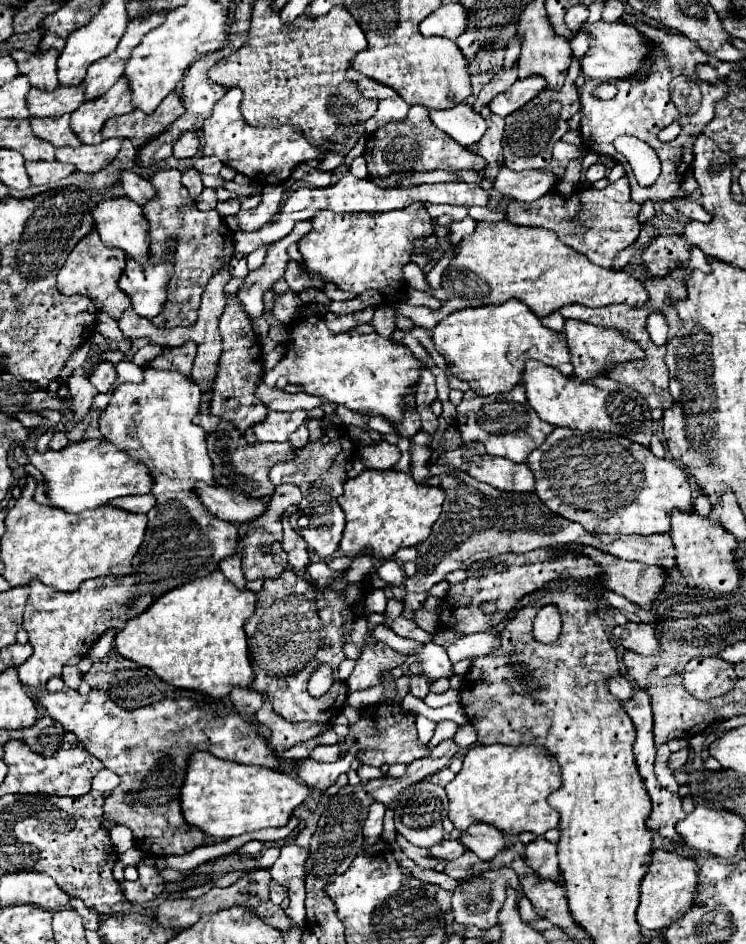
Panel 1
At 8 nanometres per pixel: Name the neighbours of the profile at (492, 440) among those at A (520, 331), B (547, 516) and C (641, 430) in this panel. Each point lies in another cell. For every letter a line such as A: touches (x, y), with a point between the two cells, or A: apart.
A: touches (494, 394)
B: apart
C: touches (534, 409)

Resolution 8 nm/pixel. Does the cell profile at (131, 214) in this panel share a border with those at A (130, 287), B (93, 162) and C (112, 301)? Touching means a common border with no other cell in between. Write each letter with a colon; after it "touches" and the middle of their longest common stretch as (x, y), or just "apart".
A: touches (137, 260)
B: apart
C: touches (109, 246)

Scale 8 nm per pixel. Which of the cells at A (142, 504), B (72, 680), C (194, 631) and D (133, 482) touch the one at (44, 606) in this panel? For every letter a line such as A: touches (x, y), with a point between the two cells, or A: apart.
A: touches (155, 502)
B: touches (68, 665)
C: touches (167, 592)
D: touches (135, 457)

